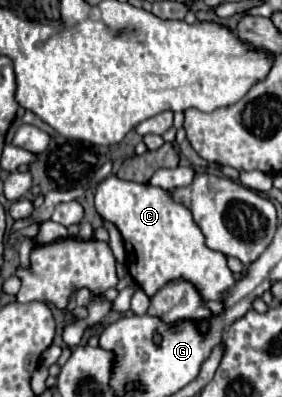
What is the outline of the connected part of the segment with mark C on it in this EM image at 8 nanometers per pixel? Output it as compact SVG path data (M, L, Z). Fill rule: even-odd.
M110 176L98 184L94 204L98 214L120 230L128 272L148 296L176 278L190 280L202 292L206 302L222 302L236 286L236 278L228 268L226 256L206 246L206 238L194 222L192 212L184 204L176 202L168 190Z

